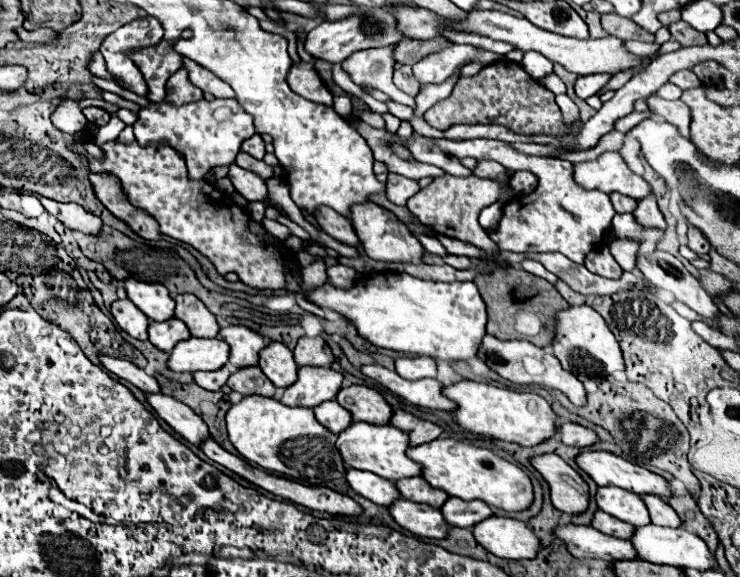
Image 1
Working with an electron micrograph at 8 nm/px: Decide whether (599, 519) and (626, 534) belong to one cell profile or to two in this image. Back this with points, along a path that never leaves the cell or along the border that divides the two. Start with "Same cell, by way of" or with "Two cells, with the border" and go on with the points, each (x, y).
Same cell, by way of (613, 526)

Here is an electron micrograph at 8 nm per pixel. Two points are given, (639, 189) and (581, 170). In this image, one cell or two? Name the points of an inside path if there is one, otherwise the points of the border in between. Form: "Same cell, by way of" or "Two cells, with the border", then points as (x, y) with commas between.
Same cell, by way of (613, 170)

